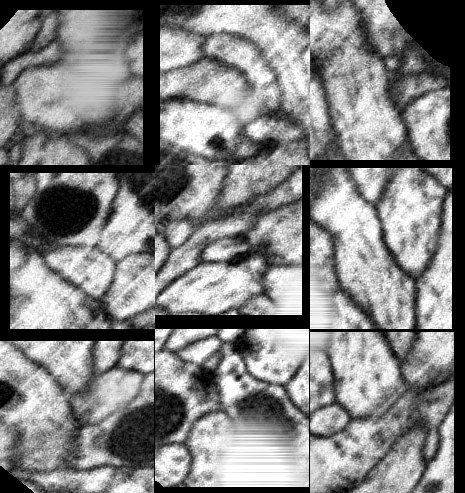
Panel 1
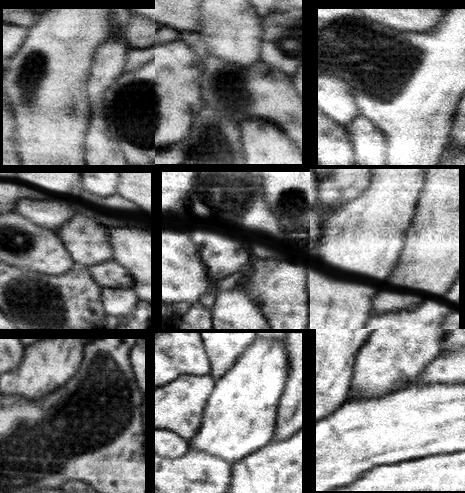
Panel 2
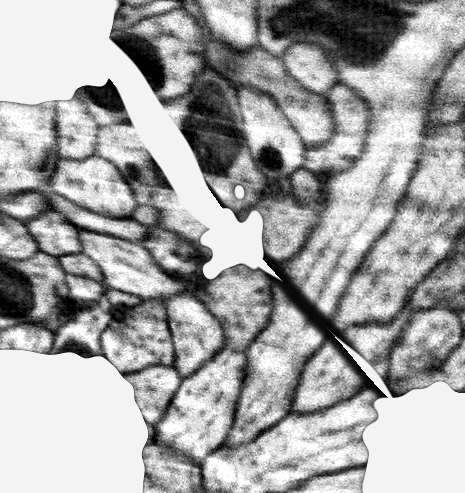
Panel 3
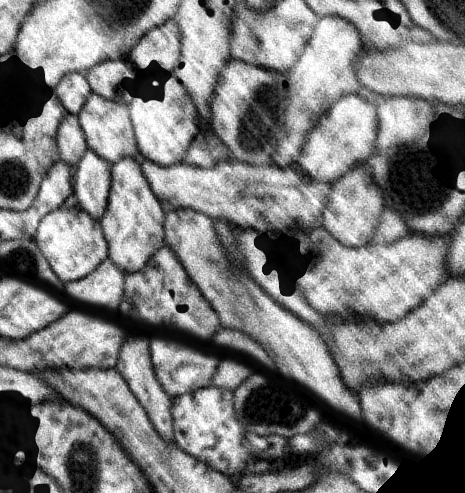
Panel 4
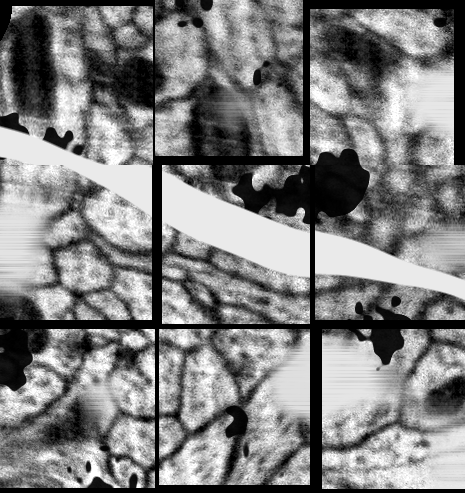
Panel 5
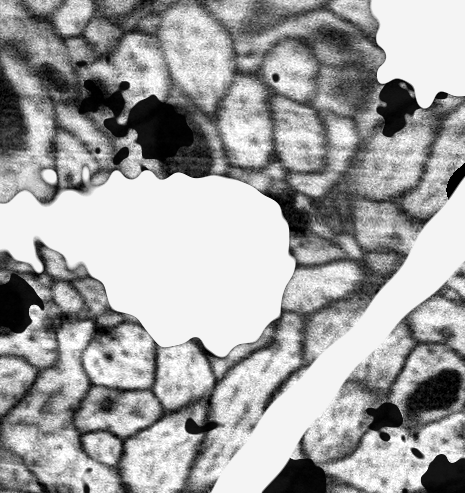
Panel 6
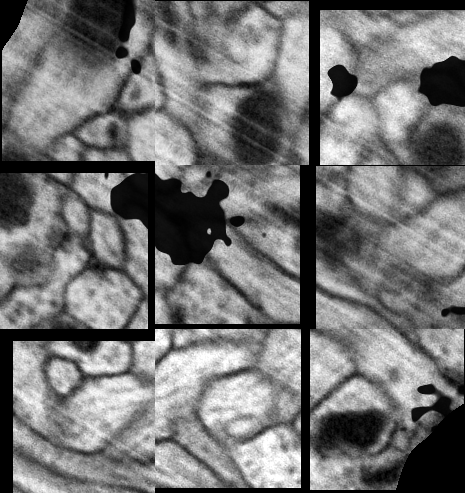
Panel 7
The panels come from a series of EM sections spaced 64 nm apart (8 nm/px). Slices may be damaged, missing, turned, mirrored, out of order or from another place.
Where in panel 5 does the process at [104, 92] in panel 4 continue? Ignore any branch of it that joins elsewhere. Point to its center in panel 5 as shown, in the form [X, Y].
[71, 228]

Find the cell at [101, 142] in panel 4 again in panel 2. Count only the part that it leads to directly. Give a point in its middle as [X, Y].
[88, 240]

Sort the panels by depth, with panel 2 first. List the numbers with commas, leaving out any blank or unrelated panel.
2, 3, 1, 5, 6, 7, 4

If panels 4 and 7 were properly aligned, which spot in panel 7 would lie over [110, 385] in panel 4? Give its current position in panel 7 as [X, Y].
[170, 454]

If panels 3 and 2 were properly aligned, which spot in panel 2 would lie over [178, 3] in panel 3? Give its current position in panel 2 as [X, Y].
[172, 34]

